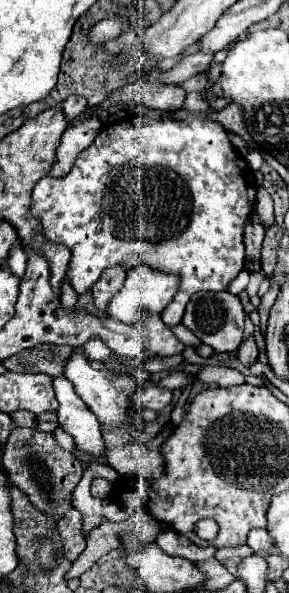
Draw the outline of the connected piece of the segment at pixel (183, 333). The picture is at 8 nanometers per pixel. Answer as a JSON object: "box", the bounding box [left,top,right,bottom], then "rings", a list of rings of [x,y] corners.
{"box":[172,324,202,350],"rings":[[[182,324],[176,326],[172,332],[176,334],[176,338],[178,338],[184,346],[192,346],[194,350],[198,350],[198,348],[202,346],[202,342],[200,342],[200,340],[198,340],[198,338],[196,338],[196,336],[186,328],[186,326],[182,326]]]}

